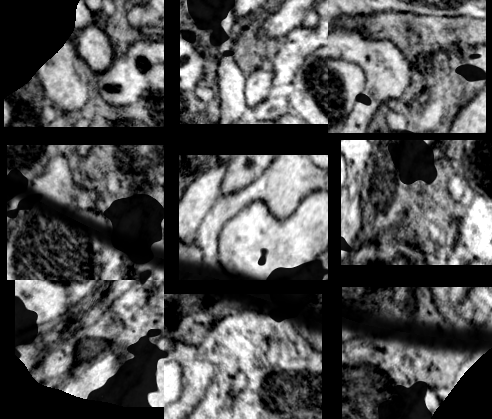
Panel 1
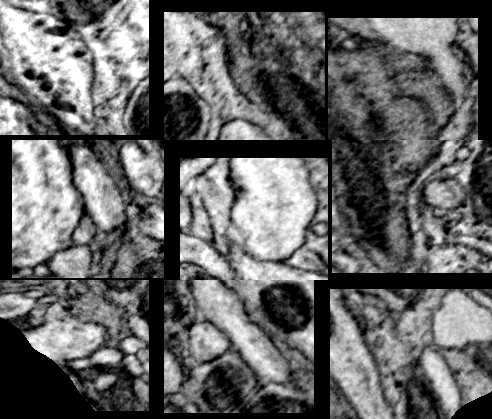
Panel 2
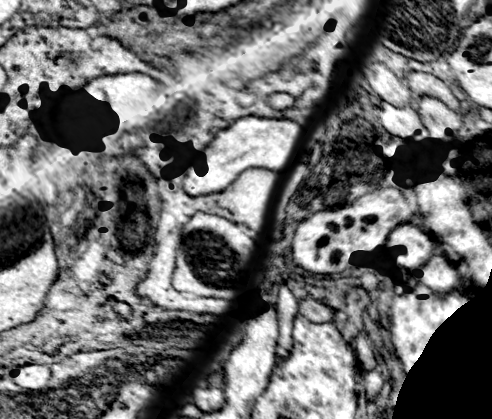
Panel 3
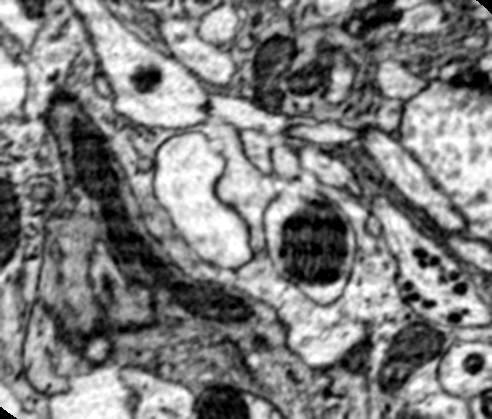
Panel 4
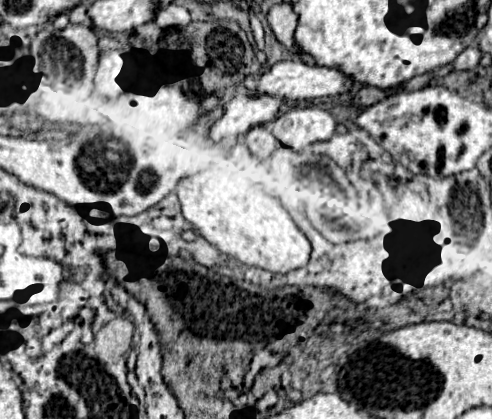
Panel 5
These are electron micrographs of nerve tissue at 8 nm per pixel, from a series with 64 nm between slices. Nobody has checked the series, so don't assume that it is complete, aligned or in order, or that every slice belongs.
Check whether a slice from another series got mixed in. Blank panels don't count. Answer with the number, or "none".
none

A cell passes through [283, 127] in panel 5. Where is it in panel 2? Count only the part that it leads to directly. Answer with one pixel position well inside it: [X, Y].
[145, 173]

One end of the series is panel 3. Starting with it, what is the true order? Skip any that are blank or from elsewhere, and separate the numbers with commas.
3, 1, 4, 2, 5

